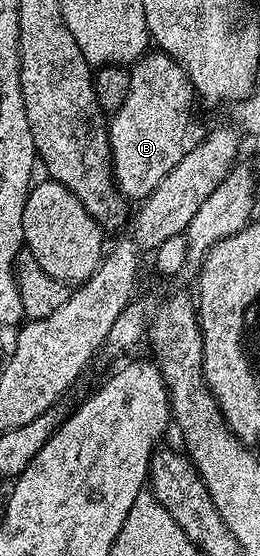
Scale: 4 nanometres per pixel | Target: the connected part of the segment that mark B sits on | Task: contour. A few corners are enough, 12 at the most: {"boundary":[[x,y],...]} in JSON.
{"boundary":[[160,50],[108,121],[113,179],[141,202],[187,151],[195,93]]}

